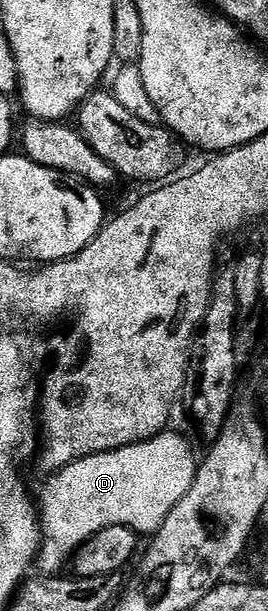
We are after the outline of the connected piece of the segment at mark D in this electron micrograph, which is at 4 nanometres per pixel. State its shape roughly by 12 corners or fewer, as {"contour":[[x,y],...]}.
{"contour":[[163,430],[53,473],[41,555],[117,524],[157,530],[194,485]]}

